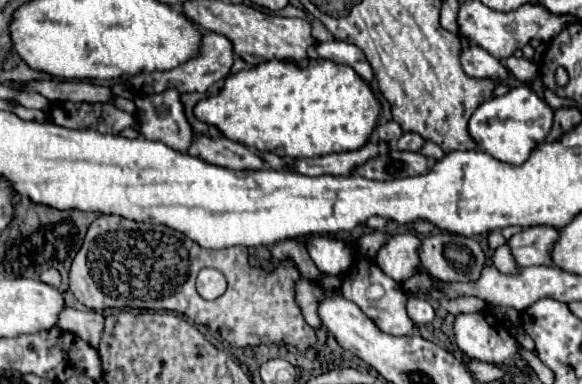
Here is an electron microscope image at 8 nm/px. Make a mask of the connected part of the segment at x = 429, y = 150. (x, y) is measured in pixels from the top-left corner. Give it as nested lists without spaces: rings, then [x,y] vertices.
[[[426,141],[420,153],[422,153],[422,155],[426,155],[428,159],[432,159],[432,161],[440,161],[440,159],[446,155],[446,153],[444,153],[444,151],[434,143],[434,141]]]

